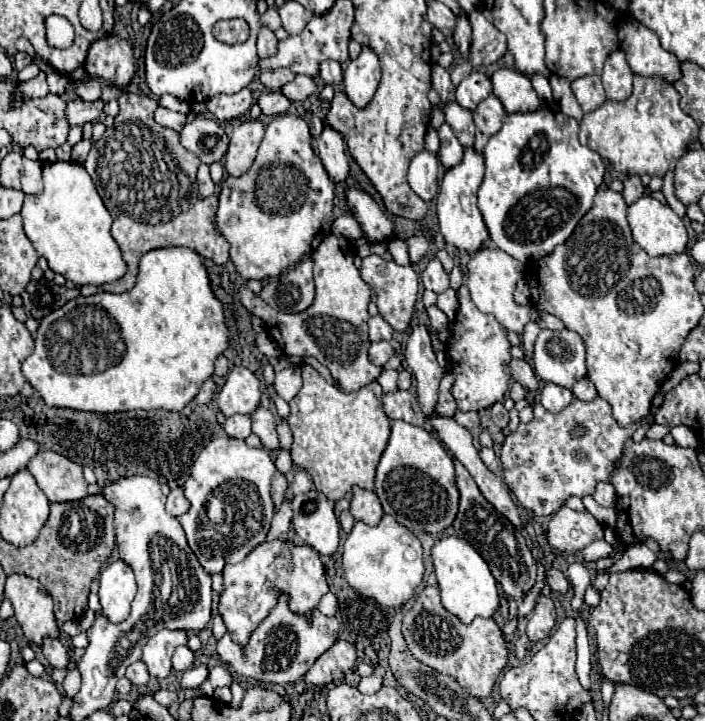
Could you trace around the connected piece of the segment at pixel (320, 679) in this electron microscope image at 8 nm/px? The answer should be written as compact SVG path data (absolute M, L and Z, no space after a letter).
M338 640L314 662L314 666L304 676L304 682L312 686L326 686L330 682L338 682L344 678L346 670L350 670L356 664L356 658L356 646Z

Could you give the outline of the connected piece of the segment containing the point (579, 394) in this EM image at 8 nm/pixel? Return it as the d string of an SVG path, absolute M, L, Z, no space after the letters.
M580 378L574 386L572 386L572 394L578 400L594 400L598 396L594 384L588 378Z

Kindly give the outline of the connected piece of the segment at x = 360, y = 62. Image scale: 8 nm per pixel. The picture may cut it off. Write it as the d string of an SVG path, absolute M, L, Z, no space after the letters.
M362 48L356 60L350 60L344 70L344 90L356 108L366 108L376 94L380 82L378 56L370 48Z

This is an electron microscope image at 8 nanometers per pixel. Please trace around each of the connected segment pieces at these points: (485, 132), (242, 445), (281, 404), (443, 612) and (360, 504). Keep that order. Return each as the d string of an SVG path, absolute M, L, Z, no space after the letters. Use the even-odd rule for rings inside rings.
M488 96L478 104L474 110L474 124L476 124L476 150L482 150L492 134L496 134L506 118L506 110L496 96Z
M230 436L214 438L214 440L210 440L210 444L200 452L198 460L196 460L194 466L192 466L190 478L188 478L188 482L184 484L184 494L186 494L186 498L190 500L192 506L190 506L190 510L188 510L186 514L182 514L182 518L178 518L178 522L182 524L182 528L184 528L184 532L186 532L186 538L188 538L188 544L190 544L190 548L192 548L192 552L198 556L200 564L204 566L204 570L206 570L208 574L222 572L226 560L232 562L232 564L234 564L234 562L240 562L242 558L246 558L246 554L248 554L254 546L258 546L260 542L266 540L266 534L268 534L268 530L270 530L270 522L272 522L272 516L274 516L274 502L272 502L272 498L270 498L270 480L272 480L272 474L274 474L274 472L276 472L276 466L274 466L274 462L272 462L270 454L268 454L264 448L252 448L252 446L248 446L244 440L238 440L238 438L230 438ZM230 480L248 482L248 484L258 484L258 496L260 496L262 508L264 508L264 510L262 510L262 514L264 514L262 528L260 528L258 532L250 534L248 542L244 542L244 544L232 548L230 554L226 554L226 556L210 556L208 552L202 550L202 546L200 546L200 542L198 542L198 538L196 538L196 532L198 532L198 528L200 528L200 512L204 512L212 490L218 488L218 486L224 484L224 482L230 482Z
M266 384L266 392L268 392L270 400L276 404L278 416L280 416L280 418L286 418L286 414L290 412L290 410L288 410L288 402L286 402L286 400L282 400L282 398L276 394L276 390L274 390L274 386L272 386L272 384Z
M426 586L416 596L414 606L404 614L402 634L414 658L442 674L456 678L458 684L474 698L490 696L496 680L508 664L508 648L496 618L476 618L472 624L464 624L442 606L438 586Z
M354 486L352 492L354 492L354 498L350 502L350 514L354 516L354 520L362 520L368 526L376 526L384 514L378 496L360 486Z

